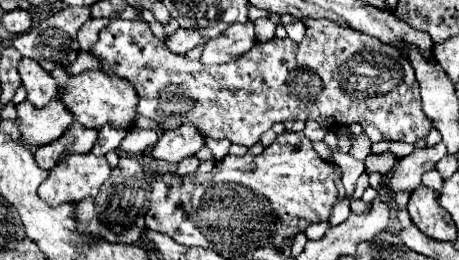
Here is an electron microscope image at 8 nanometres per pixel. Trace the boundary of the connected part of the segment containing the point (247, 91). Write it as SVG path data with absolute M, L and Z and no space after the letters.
M112 18L108 26L100 30L92 56L100 60L102 68L110 74L126 78L138 92L138 114L148 116L160 124L160 130L172 130L186 122L192 122L208 138L228 138L234 144L252 146L260 136L276 122L288 120L314 120L320 126L344 126L362 124L366 136L372 142L418 142L432 130L432 120L424 116L420 108L418 82L412 70L412 88L392 90L392 50L366 34L352 28L344 28L332 20L305 19L304 42L296 44L289 38L274 38L268 42L256 42L244 56L238 56L224 64L224 70L208 68L200 60L188 60L186 54L174 54L164 46L158 46L148 22L144 20L118 20Z

